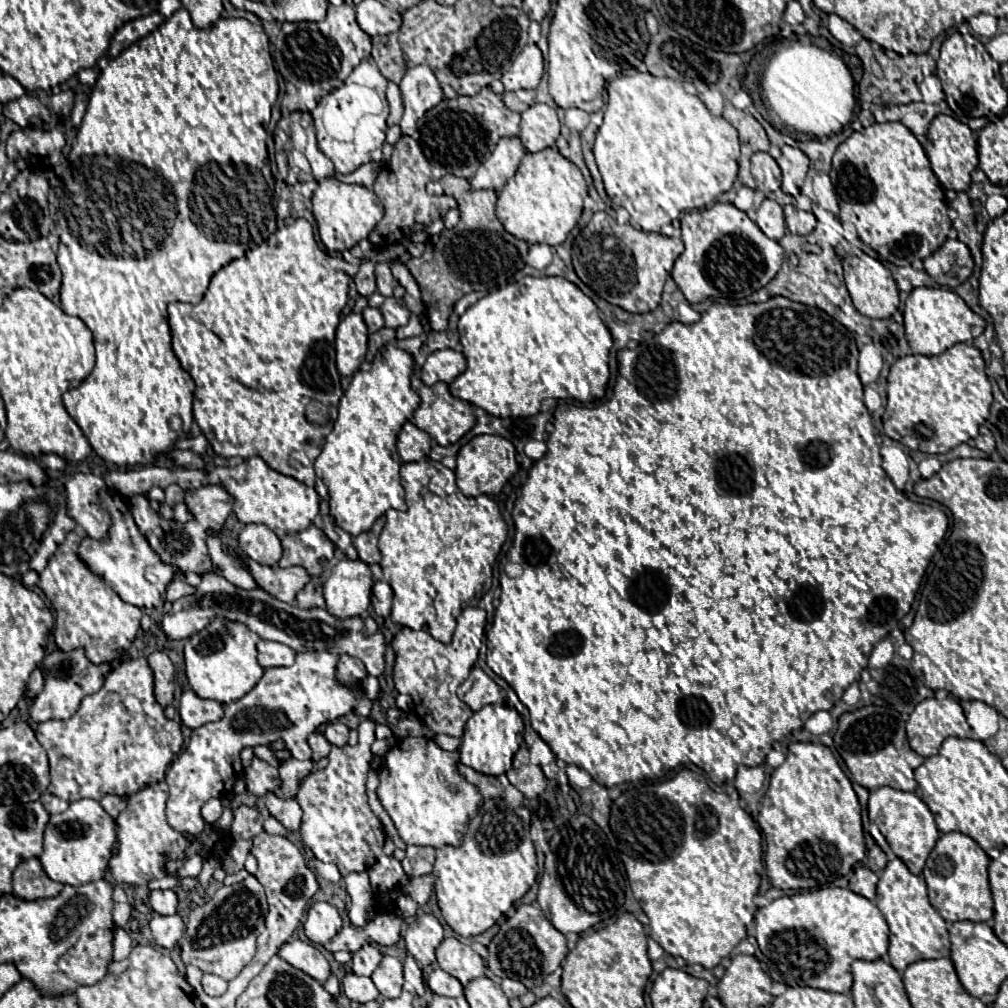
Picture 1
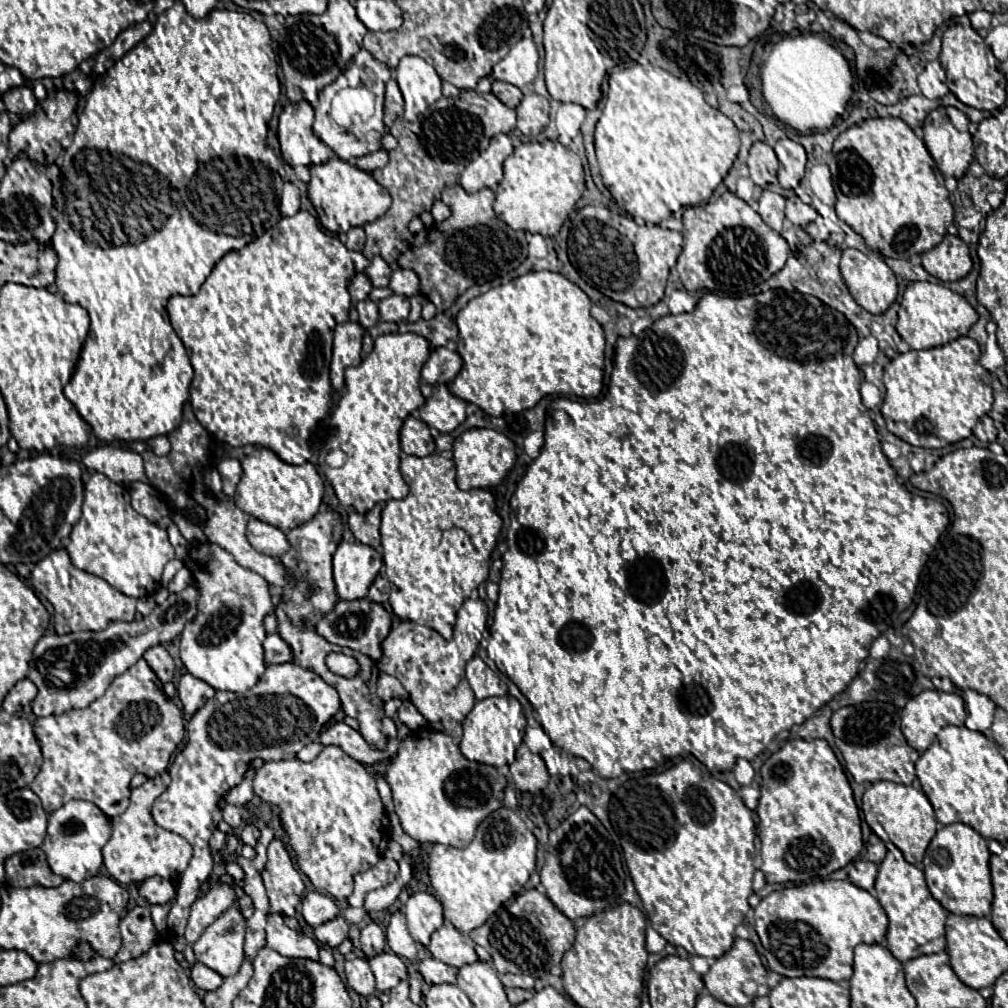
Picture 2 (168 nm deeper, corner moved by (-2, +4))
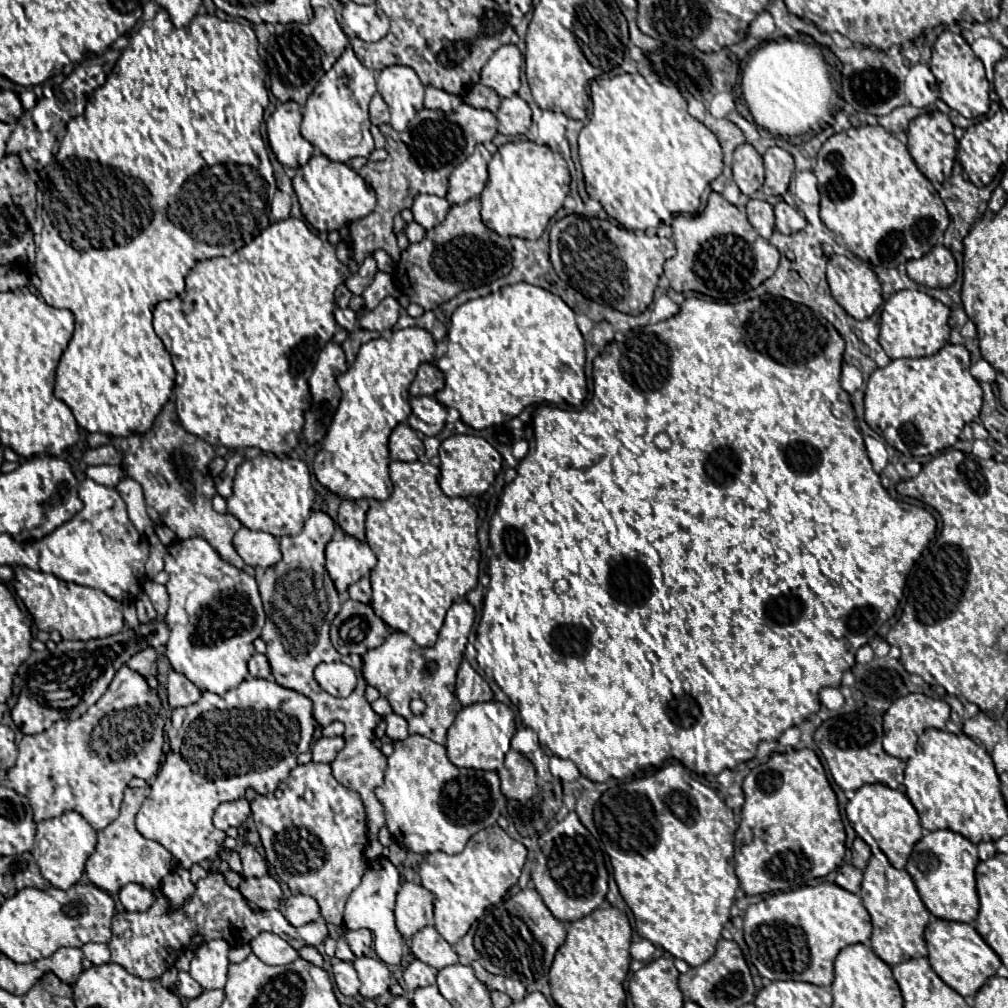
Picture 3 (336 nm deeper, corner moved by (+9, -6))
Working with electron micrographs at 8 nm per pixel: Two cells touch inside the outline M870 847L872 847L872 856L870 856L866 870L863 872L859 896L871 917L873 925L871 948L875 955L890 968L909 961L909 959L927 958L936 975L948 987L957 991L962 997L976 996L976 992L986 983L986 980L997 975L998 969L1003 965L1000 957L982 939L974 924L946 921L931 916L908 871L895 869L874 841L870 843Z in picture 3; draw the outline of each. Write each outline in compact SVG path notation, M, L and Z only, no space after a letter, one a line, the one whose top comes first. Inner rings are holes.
M874 841L870 843L870 847L872 856L863 872L859 896L870 914L873 925L871 948L890 968L909 959L927 958L925 930L930 922L930 911L922 902L908 871L895 869Z
M931 916L925 930L925 941L928 949L927 959L932 969L948 987L962 997L976 996L976 992L986 980L996 976L1003 965L1000 957L976 931L974 924L946 921Z

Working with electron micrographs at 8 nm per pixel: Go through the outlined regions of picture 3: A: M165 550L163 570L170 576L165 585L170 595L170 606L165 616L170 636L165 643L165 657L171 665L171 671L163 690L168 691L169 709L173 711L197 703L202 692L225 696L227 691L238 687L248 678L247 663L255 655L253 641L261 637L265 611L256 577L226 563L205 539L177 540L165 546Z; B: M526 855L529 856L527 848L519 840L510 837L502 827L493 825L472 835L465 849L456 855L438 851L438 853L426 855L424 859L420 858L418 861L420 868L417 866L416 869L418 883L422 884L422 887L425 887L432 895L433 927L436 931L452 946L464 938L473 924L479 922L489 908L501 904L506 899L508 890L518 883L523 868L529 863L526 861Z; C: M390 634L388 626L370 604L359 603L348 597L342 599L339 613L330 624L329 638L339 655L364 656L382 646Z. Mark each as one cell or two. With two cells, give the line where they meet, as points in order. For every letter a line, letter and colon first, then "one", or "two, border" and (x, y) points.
A: two, border (171, 670), (173, 669), (183, 674), (201, 692)
B: one
C: one

